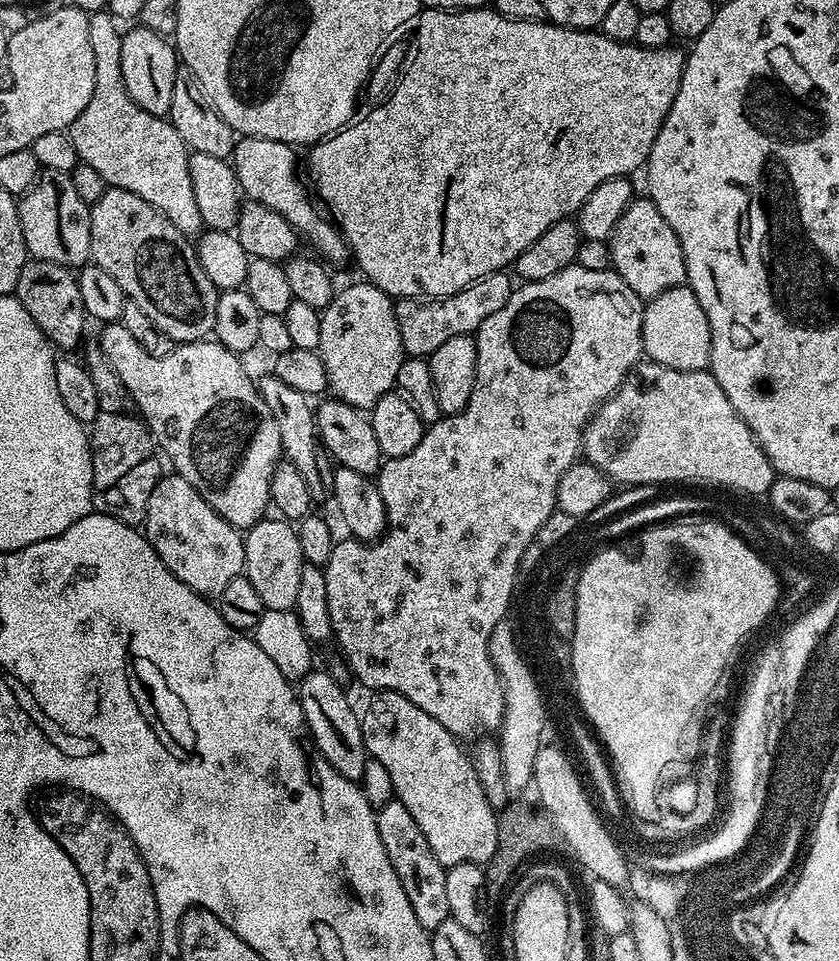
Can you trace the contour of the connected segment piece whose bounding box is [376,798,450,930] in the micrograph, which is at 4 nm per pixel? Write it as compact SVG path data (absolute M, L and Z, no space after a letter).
M393 798L376 812L378 838L382 838L382 846L386 846L386 854L390 858L390 866L394 866L394 874L398 874L398 882L402 882L402 890L406 890L406 898L410 898L410 906L414 910L418 922L429 930L442 926L450 917L450 902L446 902L446 870L434 858L434 850L430 850L430 842L426 842L418 822L402 802Z

